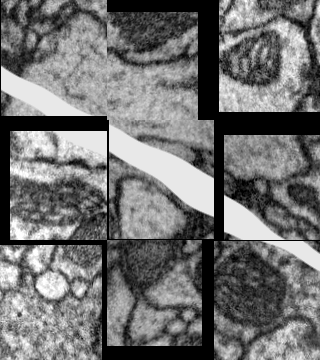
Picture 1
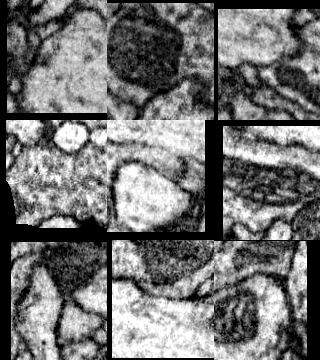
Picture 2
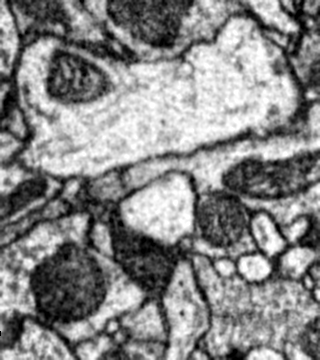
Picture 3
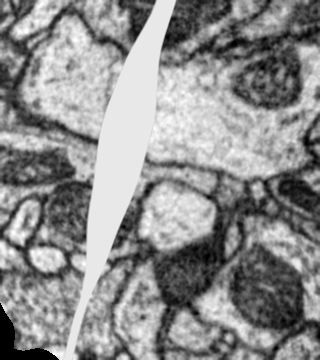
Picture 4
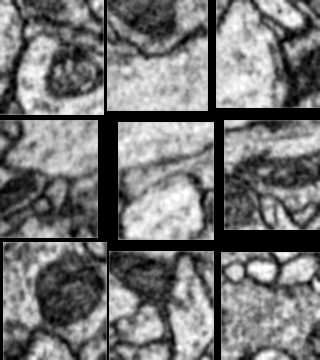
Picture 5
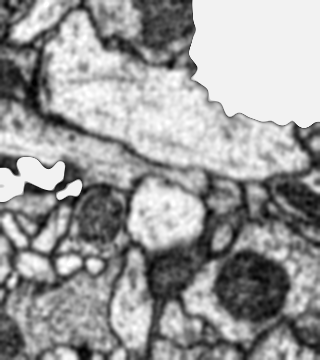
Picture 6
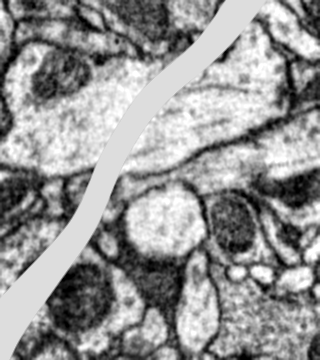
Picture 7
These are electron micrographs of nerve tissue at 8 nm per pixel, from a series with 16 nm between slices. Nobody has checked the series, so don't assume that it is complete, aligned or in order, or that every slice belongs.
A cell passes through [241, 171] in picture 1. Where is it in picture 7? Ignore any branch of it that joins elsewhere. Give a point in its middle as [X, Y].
[66, 114]

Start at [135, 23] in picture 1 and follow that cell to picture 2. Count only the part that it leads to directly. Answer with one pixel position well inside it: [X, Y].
[170, 252]

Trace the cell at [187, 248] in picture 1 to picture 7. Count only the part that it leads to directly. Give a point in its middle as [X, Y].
[107, 244]

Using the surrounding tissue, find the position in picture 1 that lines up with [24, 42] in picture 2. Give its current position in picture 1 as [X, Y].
[22, 40]

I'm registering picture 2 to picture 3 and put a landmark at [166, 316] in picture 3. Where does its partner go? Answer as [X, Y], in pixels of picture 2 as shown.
[57, 318]

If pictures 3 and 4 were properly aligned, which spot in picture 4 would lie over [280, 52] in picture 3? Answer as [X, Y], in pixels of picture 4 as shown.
[32, 52]

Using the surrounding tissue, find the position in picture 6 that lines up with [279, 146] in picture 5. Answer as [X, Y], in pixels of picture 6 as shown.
[52, 151]

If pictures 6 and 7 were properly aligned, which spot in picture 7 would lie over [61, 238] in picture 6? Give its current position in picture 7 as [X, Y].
[272, 251]

